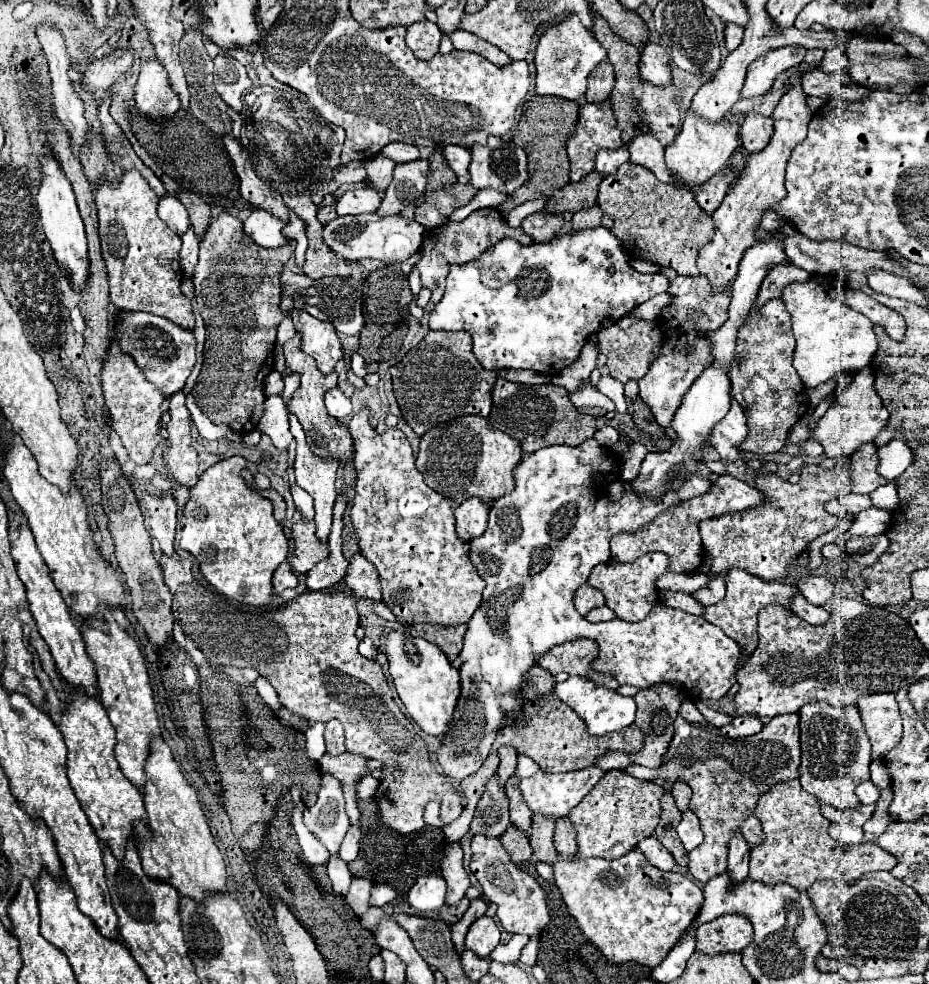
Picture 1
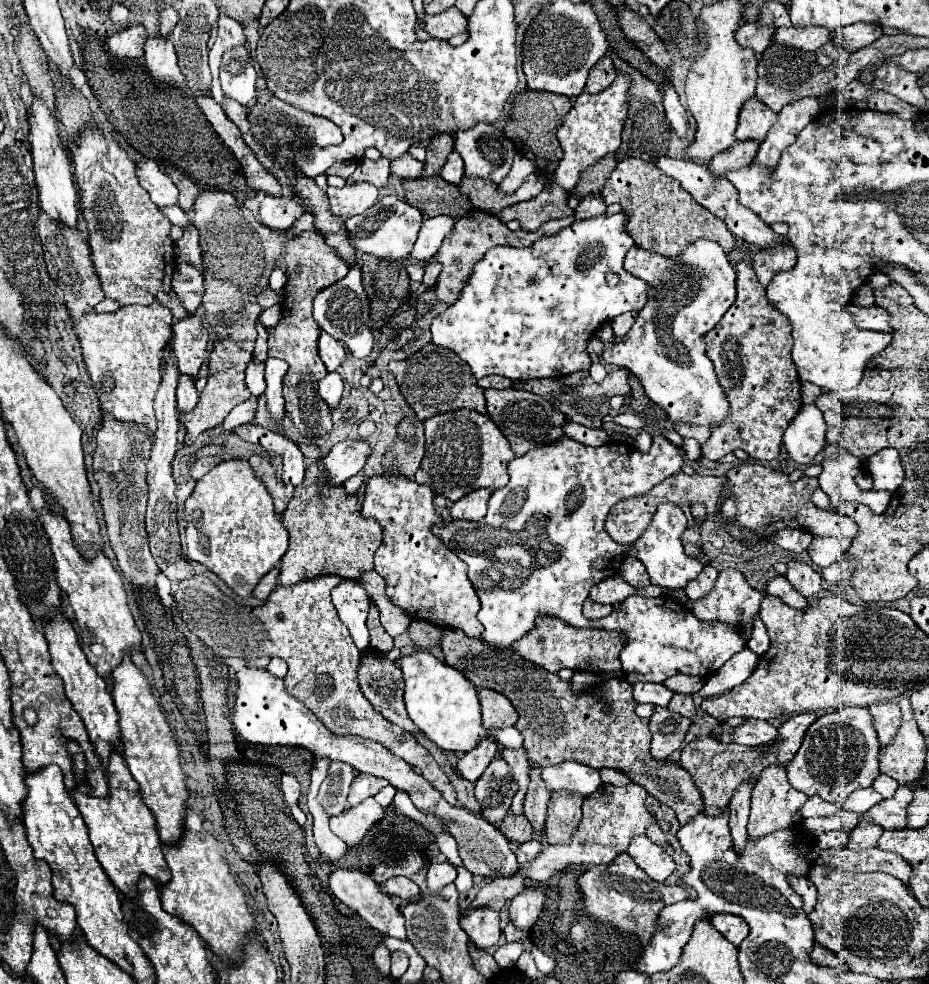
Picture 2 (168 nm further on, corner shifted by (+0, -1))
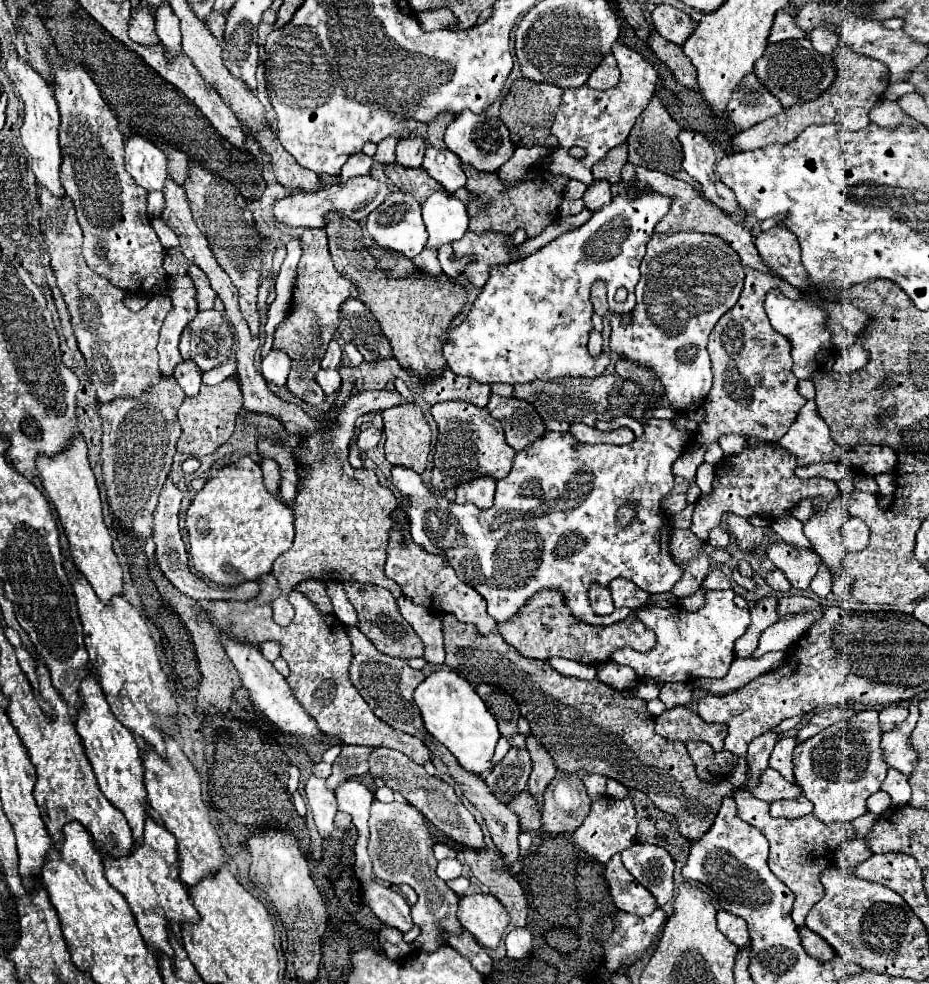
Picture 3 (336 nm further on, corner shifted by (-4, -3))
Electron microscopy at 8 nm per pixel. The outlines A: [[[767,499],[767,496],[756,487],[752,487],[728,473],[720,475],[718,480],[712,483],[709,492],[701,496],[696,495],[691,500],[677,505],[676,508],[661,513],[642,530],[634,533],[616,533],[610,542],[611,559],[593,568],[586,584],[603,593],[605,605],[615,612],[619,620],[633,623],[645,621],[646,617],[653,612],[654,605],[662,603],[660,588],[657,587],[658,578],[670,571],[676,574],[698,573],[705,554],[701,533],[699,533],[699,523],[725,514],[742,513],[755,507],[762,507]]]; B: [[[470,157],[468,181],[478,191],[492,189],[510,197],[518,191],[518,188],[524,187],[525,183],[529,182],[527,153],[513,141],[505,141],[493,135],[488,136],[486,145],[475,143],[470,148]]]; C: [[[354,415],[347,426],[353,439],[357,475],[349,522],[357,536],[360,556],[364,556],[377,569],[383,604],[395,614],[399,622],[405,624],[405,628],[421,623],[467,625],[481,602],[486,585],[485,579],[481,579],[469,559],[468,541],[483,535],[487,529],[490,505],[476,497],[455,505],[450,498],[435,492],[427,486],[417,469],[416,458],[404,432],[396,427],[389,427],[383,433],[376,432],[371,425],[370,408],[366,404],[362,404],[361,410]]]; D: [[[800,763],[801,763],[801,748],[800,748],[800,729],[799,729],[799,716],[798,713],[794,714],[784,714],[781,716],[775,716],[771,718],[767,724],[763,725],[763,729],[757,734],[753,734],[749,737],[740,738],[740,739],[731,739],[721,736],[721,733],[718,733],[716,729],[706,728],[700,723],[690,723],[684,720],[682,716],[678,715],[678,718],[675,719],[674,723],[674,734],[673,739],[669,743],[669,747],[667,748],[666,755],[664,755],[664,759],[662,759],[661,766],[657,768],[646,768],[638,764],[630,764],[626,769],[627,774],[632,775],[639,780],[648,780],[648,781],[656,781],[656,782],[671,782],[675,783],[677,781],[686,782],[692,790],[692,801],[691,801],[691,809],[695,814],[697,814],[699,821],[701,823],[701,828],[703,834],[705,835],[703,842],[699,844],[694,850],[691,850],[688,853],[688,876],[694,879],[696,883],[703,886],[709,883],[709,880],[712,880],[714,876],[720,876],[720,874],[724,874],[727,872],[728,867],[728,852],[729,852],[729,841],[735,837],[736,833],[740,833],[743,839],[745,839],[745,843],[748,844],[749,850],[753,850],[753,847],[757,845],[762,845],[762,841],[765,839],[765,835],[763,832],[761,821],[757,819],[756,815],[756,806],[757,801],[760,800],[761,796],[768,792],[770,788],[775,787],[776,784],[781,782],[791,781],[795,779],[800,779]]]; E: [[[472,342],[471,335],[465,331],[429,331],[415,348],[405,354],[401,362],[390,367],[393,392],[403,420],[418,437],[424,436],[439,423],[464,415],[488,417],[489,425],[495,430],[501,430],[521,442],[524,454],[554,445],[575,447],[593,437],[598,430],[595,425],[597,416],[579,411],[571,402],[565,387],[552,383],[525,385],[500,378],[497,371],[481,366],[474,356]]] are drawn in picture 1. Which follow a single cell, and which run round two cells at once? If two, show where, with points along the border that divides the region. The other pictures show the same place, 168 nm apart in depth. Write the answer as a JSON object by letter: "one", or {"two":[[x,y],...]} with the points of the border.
{"A":{"two":[[611,558],[617,561],[629,562],[644,553],[660,551],[669,557],[670,570]]},"B":"one","C":{"two":[[456,505],[453,510],[456,521],[455,532],[462,541],[467,543]]},"D":"one","E":{"two":[[498,377],[492,387],[491,407],[488,417]]}}

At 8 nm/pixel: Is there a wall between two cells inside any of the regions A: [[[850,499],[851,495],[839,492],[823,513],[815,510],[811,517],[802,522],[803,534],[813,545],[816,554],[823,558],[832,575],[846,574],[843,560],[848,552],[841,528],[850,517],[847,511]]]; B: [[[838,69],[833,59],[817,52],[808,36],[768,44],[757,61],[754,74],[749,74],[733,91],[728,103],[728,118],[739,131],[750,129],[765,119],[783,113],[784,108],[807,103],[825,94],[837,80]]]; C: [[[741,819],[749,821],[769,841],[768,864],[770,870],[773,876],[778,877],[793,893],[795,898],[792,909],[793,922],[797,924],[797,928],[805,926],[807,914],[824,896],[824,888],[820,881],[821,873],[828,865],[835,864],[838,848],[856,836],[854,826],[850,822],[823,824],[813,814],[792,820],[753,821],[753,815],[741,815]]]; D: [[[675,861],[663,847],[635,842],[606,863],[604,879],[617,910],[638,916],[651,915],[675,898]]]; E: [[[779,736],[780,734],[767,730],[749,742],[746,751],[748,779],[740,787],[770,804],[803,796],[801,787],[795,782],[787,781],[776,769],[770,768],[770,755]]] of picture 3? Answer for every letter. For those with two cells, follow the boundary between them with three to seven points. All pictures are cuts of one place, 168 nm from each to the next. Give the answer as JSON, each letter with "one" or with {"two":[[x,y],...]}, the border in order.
{"A":"one","B":{"two":[[754,73],[756,78],[783,108]]},"C":"one","D":{"two":[[621,854],[621,861],[626,870],[654,896],[660,906]]},"E":{"two":[[769,768],[760,775],[752,792]]}}

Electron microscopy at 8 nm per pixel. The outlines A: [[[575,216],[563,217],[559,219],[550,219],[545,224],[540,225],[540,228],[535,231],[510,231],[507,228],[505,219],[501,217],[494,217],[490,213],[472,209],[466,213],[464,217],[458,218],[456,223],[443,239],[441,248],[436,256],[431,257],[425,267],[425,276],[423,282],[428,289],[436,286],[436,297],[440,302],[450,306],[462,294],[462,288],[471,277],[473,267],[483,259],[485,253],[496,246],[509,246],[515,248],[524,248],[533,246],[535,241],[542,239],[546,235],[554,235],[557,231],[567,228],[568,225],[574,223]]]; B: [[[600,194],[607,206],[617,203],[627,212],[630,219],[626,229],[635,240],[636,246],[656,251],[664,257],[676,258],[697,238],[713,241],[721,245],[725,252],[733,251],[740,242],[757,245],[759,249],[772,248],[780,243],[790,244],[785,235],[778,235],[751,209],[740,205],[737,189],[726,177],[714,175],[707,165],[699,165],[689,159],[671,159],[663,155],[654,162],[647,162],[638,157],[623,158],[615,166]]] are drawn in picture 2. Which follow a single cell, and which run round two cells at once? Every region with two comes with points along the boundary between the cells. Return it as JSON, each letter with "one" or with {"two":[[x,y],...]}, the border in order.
{"A":{"two":[[436,255],[436,258],[441,263],[441,269],[435,284]]},"B":{"two":[[654,162],[666,175],[675,179],[701,205],[717,216],[739,242]]}}

